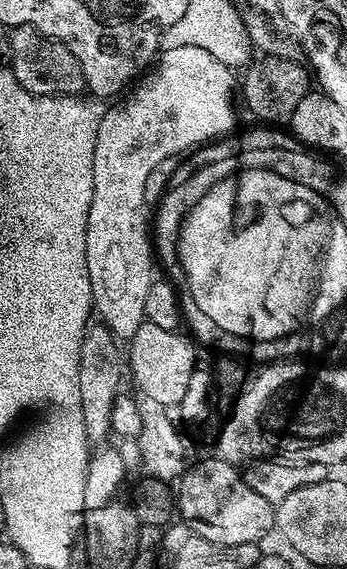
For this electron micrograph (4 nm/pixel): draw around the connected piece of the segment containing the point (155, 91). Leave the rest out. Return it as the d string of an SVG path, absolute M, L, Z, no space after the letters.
M200 46L169 48L168 50L163 50L162 53L158 55L157 61L138 79L134 89L122 100L119 100L124 100L124 102L116 101L114 104L111 104L116 104L116 106L108 105L106 109L104 109L103 119L97 128L97 140L93 148L93 204L89 208L89 224L85 228L85 260L89 264L90 287L93 288L94 300L92 305L98 317L100 314L100 321L110 328L111 333L115 335L116 339L125 342L130 341L133 334L137 332L137 328L144 322L146 295L149 293L149 288L155 281L155 275L152 273L154 270L157 270L157 262L153 257L151 222L149 221L149 207L146 204L146 198L149 195L147 181L150 180L151 173L153 173L162 162L167 162L170 158L175 157L175 159L178 159L180 156L186 155L188 152L194 151L196 148L212 140L218 140L230 135L232 131L236 129L235 102L237 106L237 78L234 78L231 74L234 74L232 67L221 64L221 60L217 60L217 56L209 56L209 52L205 48L201 48Z

